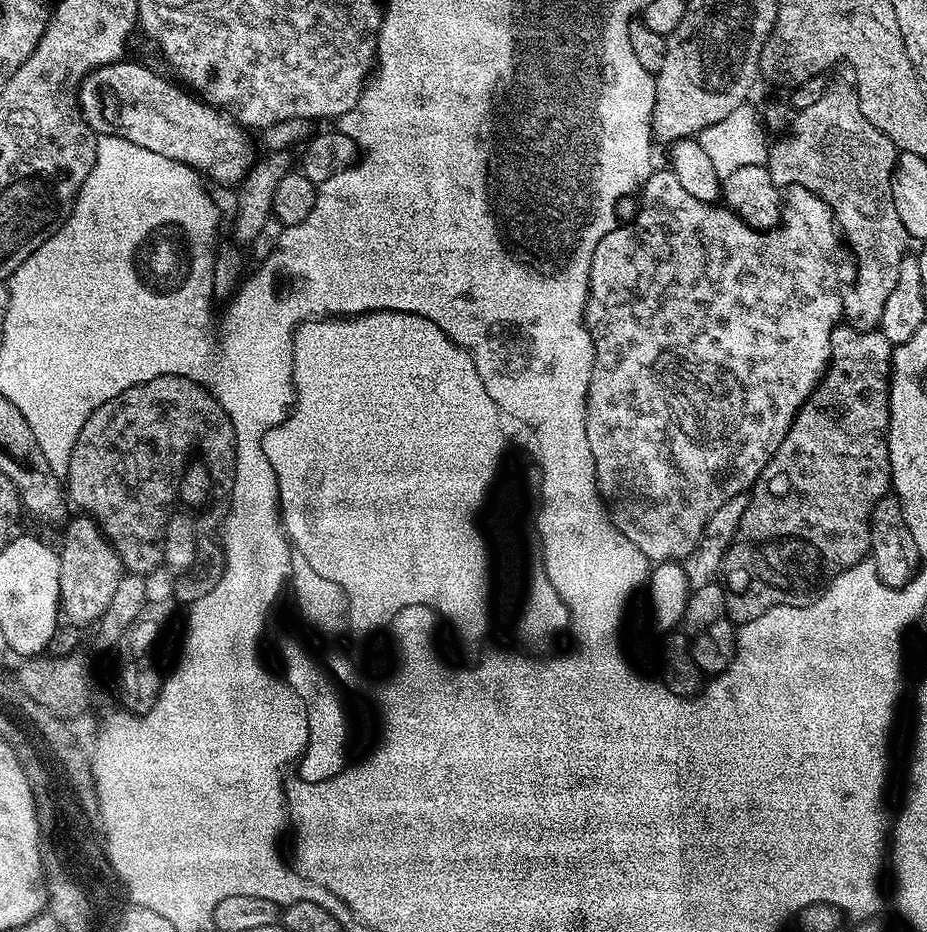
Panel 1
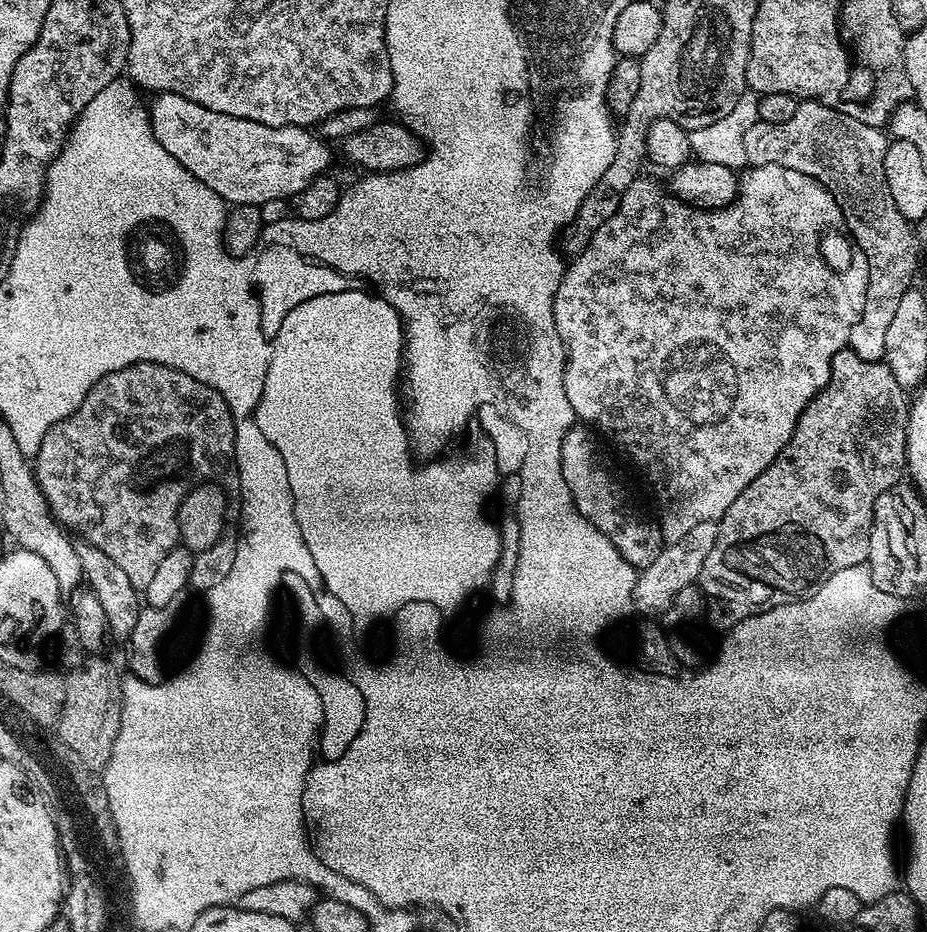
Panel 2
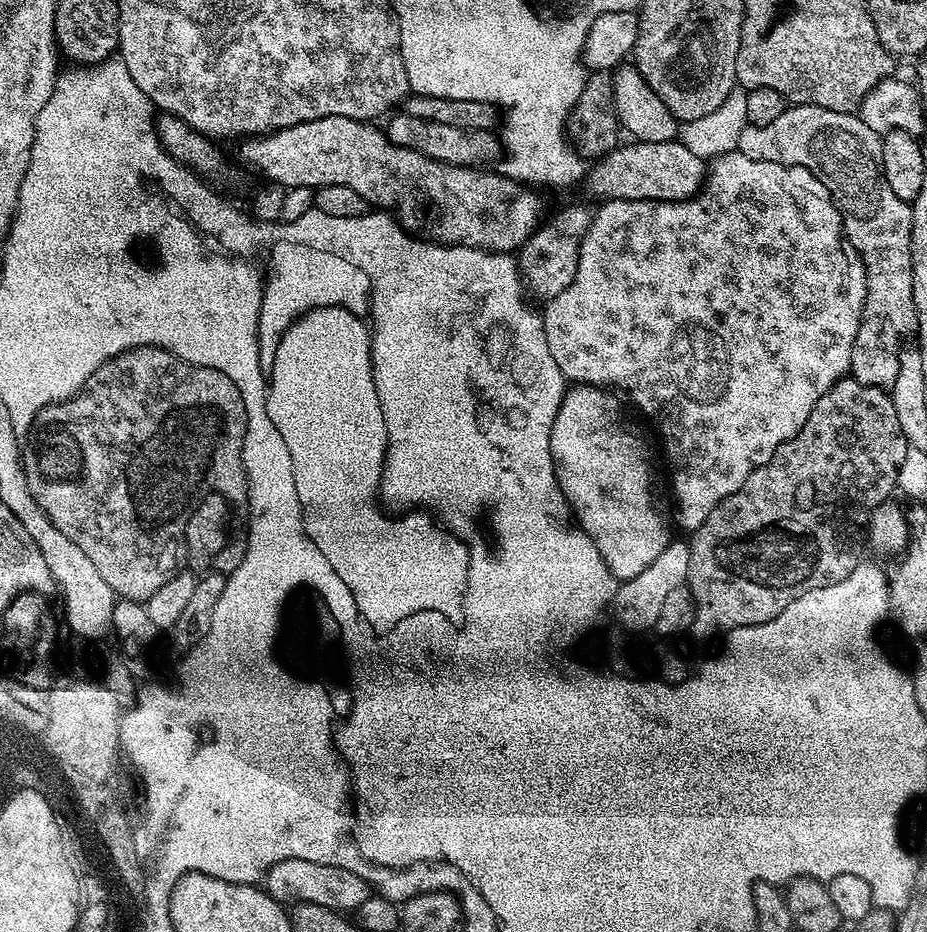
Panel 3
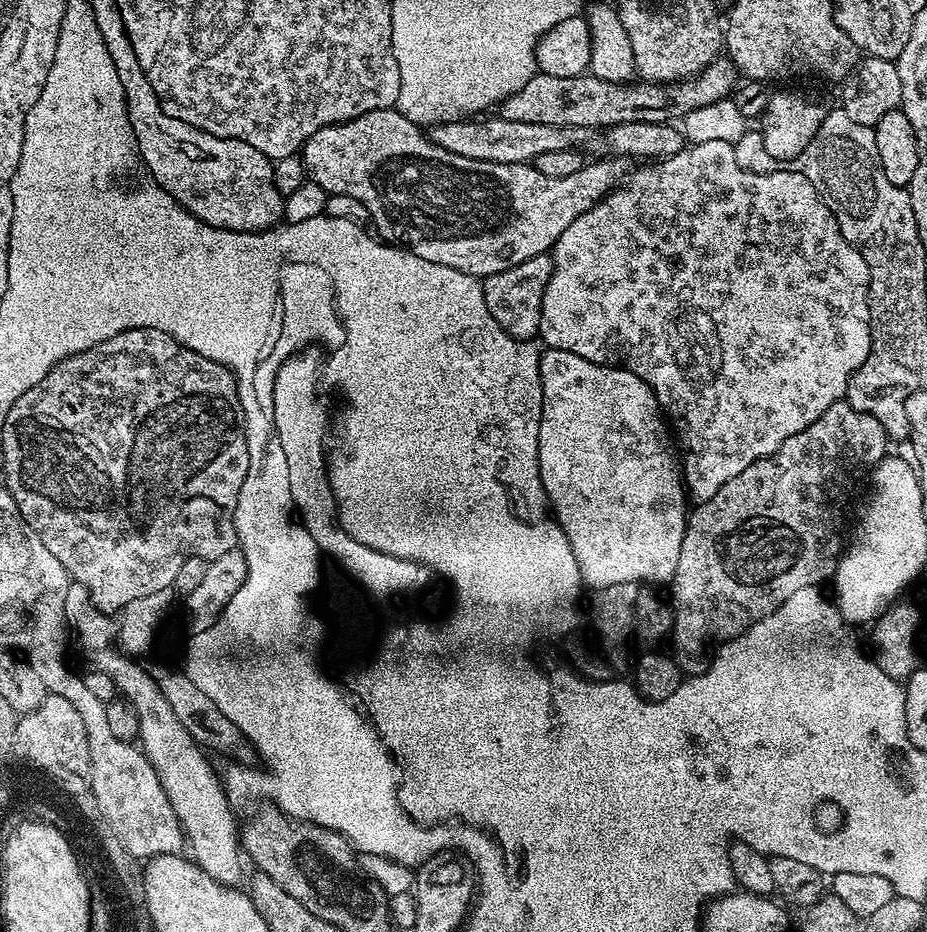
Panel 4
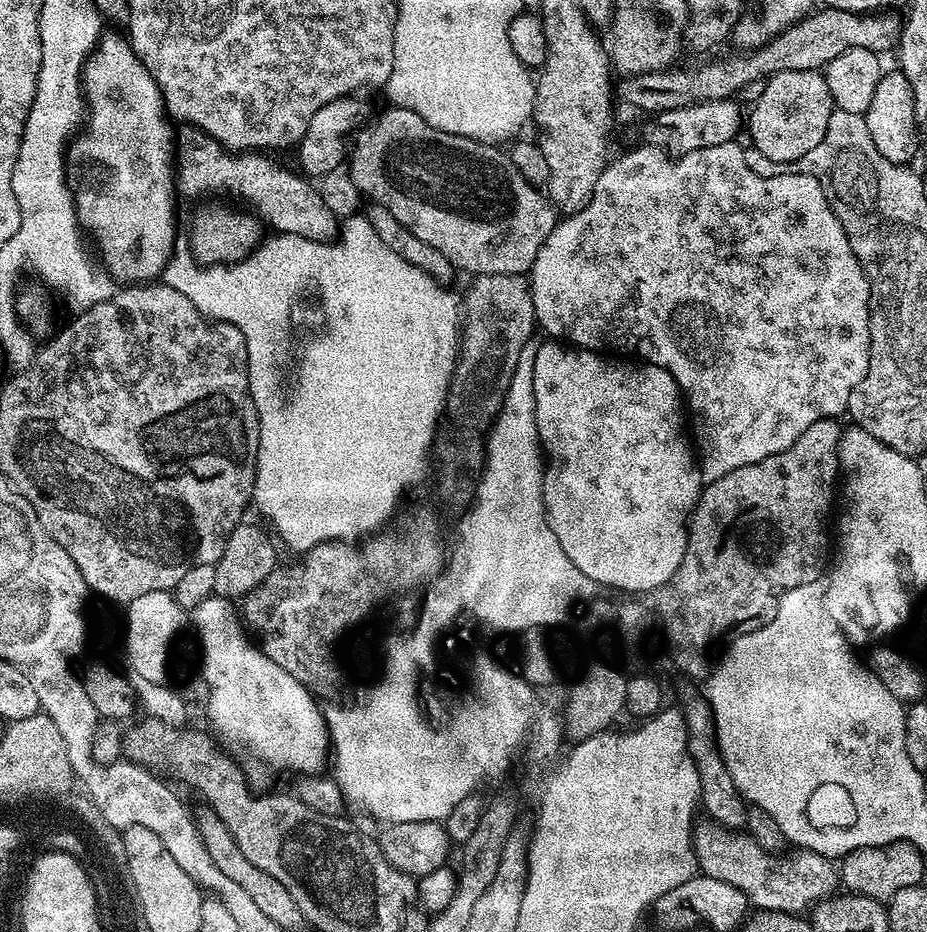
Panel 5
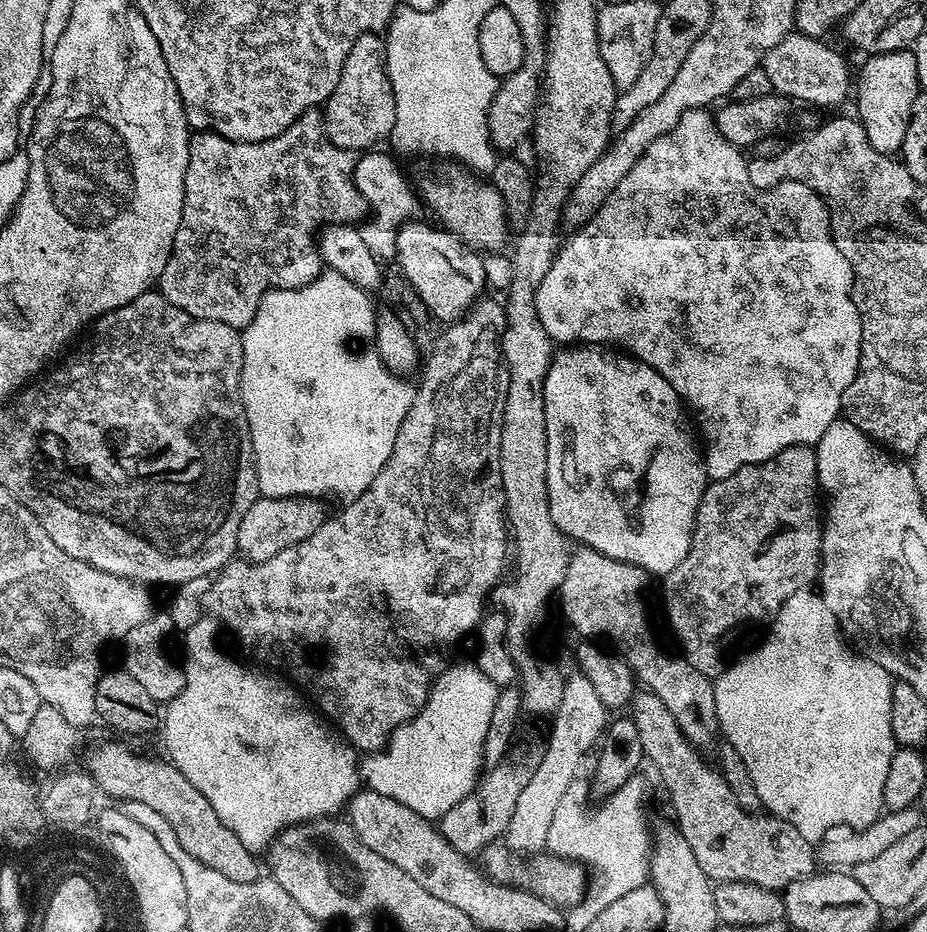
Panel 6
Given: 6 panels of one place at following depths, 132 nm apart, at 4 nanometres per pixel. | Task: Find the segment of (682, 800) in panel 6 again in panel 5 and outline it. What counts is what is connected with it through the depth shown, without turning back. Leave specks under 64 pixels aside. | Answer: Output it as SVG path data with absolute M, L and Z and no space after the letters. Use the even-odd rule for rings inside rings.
M708 820L702 822L693 827L692 837L699 871L738 888L755 909L802 914L827 901L839 889L839 869L829 857L795 849L786 860L776 860L745 833L721 828Z

